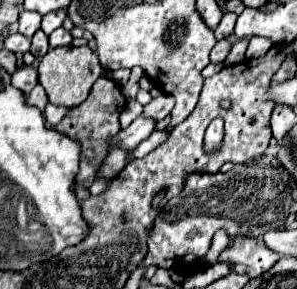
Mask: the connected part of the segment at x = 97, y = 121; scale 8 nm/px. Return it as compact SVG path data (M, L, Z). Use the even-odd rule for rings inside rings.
M99 77L95 81L89 97L81 105L69 109L67 115L63 117L63 121L55 127L63 135L81 143L81 161L79 161L77 183L81 183L83 187L89 187L95 181L95 173L107 155L107 139L119 131L119 113L121 113L123 105L125 105L125 99L121 95L119 85L109 77Z

